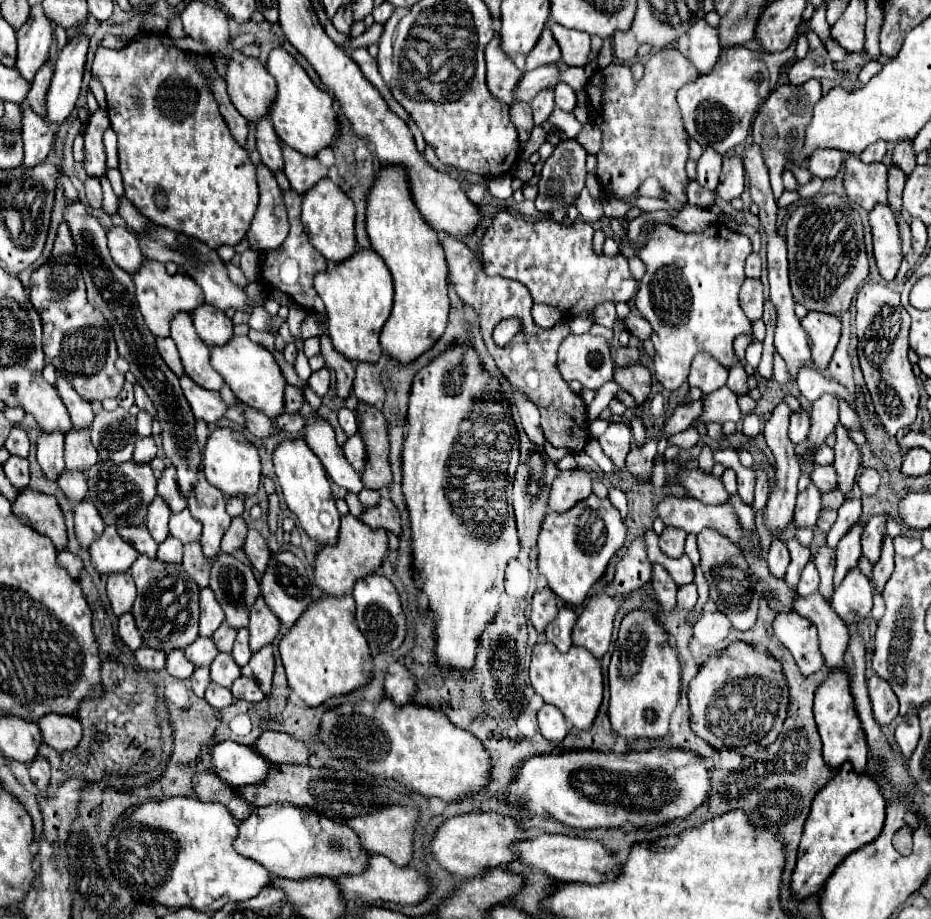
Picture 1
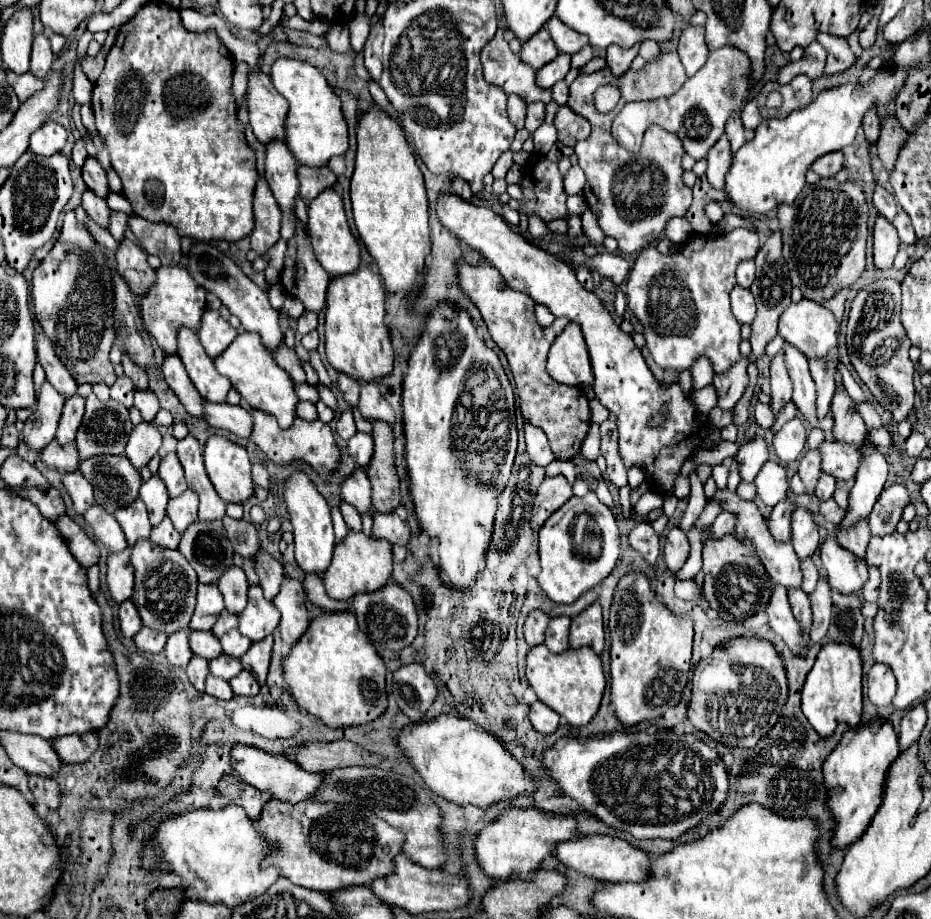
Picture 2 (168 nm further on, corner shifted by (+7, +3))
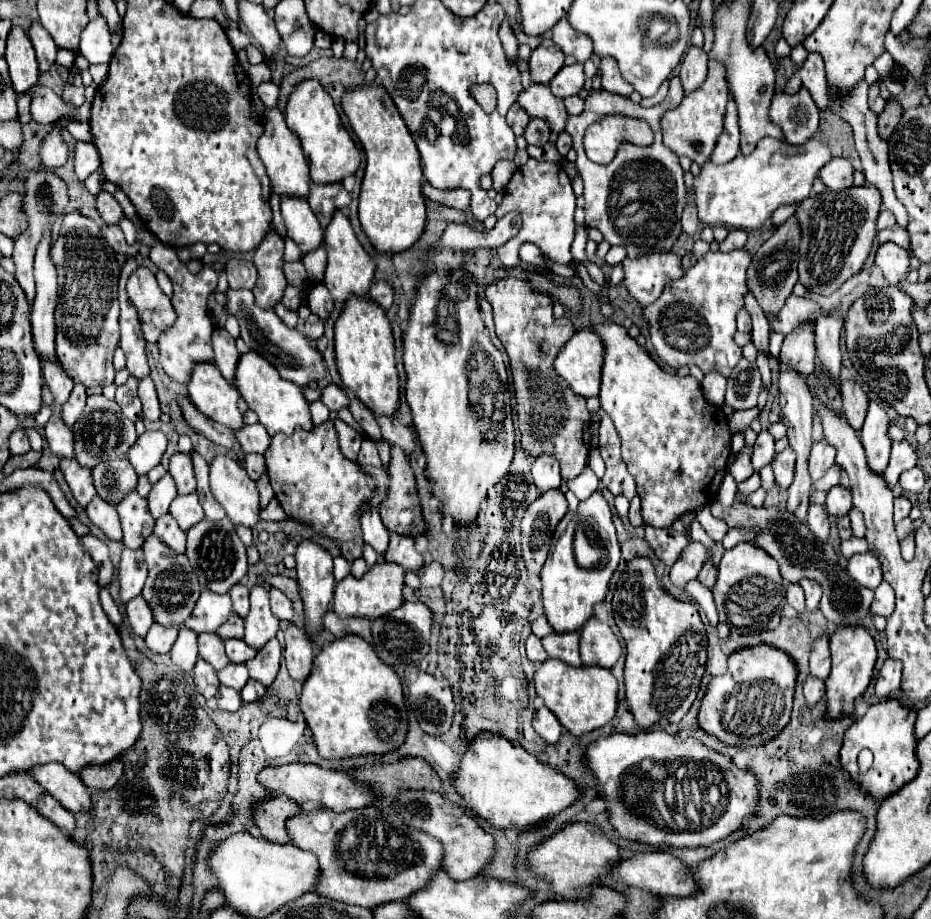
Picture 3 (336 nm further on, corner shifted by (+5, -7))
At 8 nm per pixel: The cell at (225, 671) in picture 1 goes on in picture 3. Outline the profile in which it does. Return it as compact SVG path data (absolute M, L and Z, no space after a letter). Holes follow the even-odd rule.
M228 664L226 668L218 670L218 680L222 686L228 686L228 688L234 688L234 690L242 690L242 686L248 682L248 672L246 672L246 666L244 664Z

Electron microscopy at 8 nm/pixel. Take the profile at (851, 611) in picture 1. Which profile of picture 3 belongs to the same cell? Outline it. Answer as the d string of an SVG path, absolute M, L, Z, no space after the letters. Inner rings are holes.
M870 552L852 556L852 558L848 560L846 572L848 572L848 576L850 576L854 582L858 582L860 586L870 588L870 590L874 590L874 588L882 582L882 572L880 572L878 560L876 560Z

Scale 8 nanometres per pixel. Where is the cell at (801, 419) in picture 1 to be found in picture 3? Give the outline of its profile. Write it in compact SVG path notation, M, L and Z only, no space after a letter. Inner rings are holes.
M788 446L784 452L776 454L774 456L774 462L772 462L772 470L774 470L774 476L776 476L776 484L786 490L794 478L794 460L796 460L796 454L794 450Z

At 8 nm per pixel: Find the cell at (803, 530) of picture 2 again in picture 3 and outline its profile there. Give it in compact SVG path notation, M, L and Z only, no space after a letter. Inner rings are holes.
M812 504L808 510L808 520L806 520L808 530L822 542L828 540L828 532L830 532L830 522L828 522L828 514L824 506L816 506Z

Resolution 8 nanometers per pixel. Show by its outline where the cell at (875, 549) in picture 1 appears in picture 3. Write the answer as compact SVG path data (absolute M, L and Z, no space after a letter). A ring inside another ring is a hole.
M904 496L896 498L894 500L894 524L898 524L900 520L904 520L910 514L910 508L912 508L912 504L910 504L908 498L904 498Z

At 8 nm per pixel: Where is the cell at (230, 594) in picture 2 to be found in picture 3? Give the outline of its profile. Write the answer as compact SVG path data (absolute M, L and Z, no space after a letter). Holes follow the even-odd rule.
M236 584L236 586L232 586L232 590L228 594L232 598L234 612L244 618L248 614L248 588L244 584Z

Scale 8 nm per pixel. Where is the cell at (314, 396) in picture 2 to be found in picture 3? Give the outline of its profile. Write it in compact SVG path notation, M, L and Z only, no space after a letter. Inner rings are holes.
M328 384L328 386L322 390L320 402L322 402L324 406L328 406L328 410L340 410L340 408L346 408L346 406L348 406L348 396L346 396L336 384Z

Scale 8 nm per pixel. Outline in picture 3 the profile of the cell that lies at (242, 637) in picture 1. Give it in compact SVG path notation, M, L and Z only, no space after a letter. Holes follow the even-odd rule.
M230 638L230 640L226 640L226 656L228 656L230 662L234 662L234 664L244 664L244 662L248 662L250 658L256 656L256 650L250 648L244 640Z

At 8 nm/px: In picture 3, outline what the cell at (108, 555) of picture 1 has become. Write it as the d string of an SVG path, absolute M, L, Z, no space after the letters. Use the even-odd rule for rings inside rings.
M96 496L94 502L86 506L86 514L92 520L92 524L96 524L106 534L106 538L114 542L122 542L122 528L120 528L118 512L114 506L110 506L108 502L102 502L102 498Z

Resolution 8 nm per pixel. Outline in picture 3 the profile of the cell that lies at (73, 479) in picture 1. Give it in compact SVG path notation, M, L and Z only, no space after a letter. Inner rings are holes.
M50 418L46 424L46 442L50 452L58 458L74 458L72 430L62 422L62 418Z

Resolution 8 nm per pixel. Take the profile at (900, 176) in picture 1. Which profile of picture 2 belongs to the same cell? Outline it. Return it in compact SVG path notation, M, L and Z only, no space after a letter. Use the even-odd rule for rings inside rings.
M884 116L882 130L876 140L876 148L878 148L878 158L882 160L882 164L888 170L894 168L894 162L898 158L898 152L900 152L904 140L906 140L906 130L896 120L896 116Z

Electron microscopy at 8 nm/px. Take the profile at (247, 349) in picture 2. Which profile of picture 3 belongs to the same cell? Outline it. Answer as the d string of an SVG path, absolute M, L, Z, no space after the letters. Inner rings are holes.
M246 352L240 356L238 366L236 366L236 376L234 376L234 386L240 392L240 396L246 400L248 408L258 414L260 424L268 430L270 436L282 432L282 434L292 434L296 426L310 430L312 420L308 412L308 402L302 396L302 390L294 386L294 382L286 382L280 378L278 370L266 362L258 352Z

